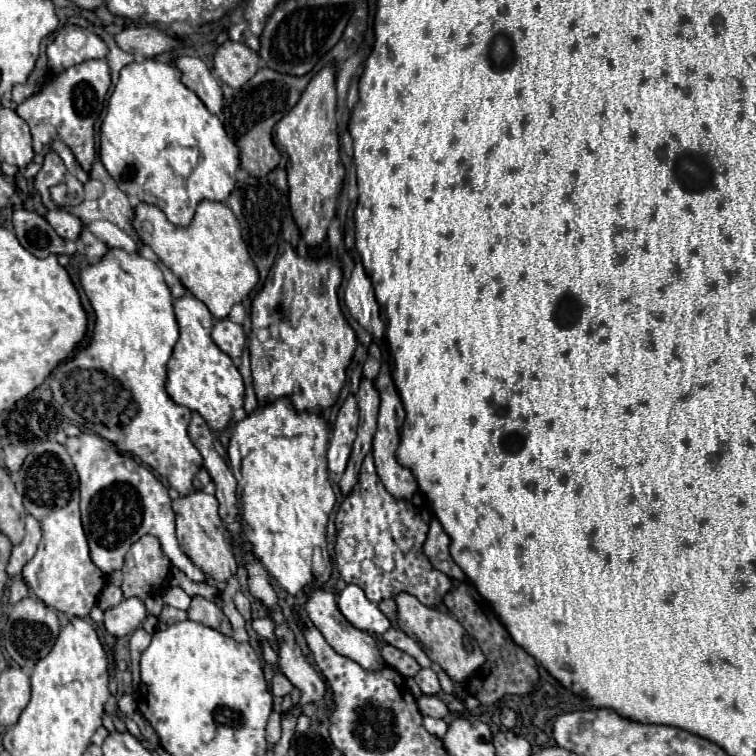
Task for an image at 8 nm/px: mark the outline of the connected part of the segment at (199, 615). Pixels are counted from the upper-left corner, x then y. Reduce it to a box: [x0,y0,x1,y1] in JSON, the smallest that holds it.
[188,595,232,635]

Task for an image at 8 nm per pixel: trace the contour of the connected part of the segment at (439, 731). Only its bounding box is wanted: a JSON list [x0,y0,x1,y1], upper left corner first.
[424,717,446,737]

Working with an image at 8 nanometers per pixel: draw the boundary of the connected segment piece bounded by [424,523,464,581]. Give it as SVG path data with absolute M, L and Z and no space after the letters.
M434 523L430 525L430 531L424 543L424 553L428 555L432 565L442 573L448 573L448 577L458 581L464 579L464 571L450 557L450 537L442 529L442 525L434 525Z

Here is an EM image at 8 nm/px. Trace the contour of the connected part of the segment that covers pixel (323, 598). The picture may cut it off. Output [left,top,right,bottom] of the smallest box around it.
[306,589,386,671]

